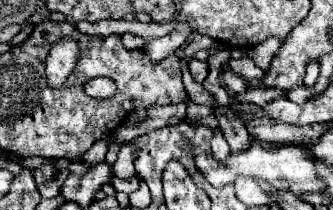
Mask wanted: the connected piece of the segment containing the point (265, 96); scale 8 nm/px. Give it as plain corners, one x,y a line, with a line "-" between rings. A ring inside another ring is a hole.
250,88
246,94
238,94
236,98
244,100
244,102
258,104
258,106
264,106
264,104
270,104
272,100
276,100
276,98
282,98
282,96
286,96
286,92
280,92
280,90
254,90
254,88

